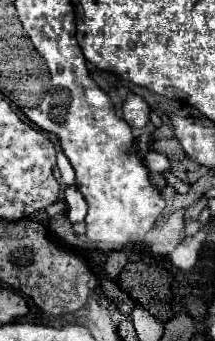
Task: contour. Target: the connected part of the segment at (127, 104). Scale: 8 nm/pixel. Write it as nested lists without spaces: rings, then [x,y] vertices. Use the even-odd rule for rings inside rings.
[[[129,96],[123,102],[123,120],[131,128],[143,128],[149,122],[149,106],[141,96]]]

